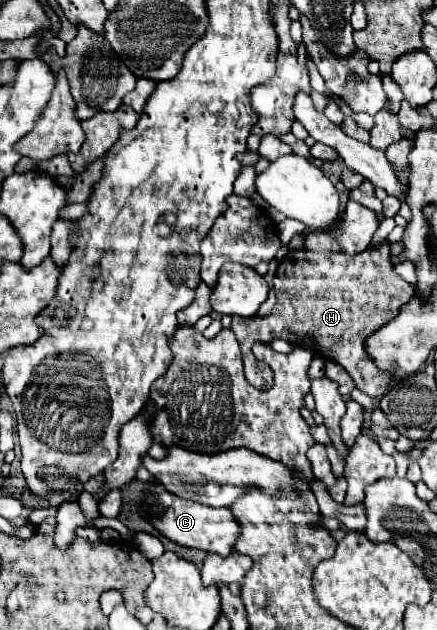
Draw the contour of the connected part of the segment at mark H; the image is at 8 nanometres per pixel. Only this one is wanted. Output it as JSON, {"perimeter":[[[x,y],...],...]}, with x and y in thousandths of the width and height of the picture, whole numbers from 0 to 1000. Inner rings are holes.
{"perimeter":[[[879,384],[870,394],[842,394],[810,406],[764,400],[723,419],[709,413],[645,413],[622,451],[632,463],[627,492],[609,502],[531,505],[526,517],[554,552],[561,598],[581,616],[618,617],[625,613],[625,590],[611,578],[584,568],[577,546],[590,540],[632,537],[700,549],[732,568],[783,578],[805,597],[815,616],[847,632],[870,632],[902,613],[902,597],[865,584],[833,556],[833,540],[911,502],[915,486],[938,479],[947,470],[943,451],[924,448],[897,425],[888,384]]]}

